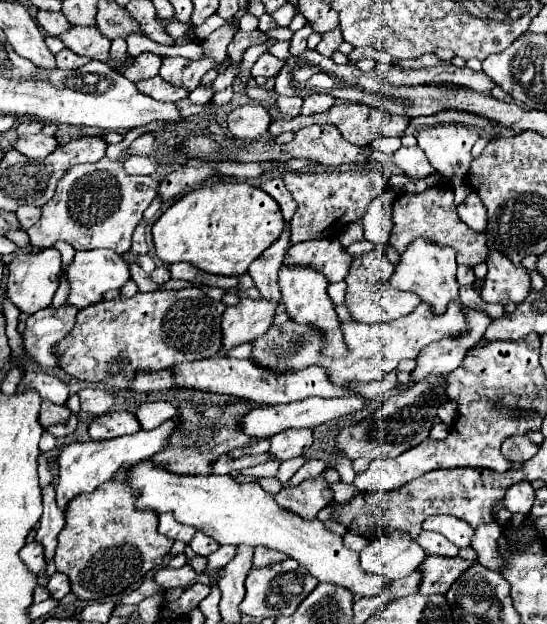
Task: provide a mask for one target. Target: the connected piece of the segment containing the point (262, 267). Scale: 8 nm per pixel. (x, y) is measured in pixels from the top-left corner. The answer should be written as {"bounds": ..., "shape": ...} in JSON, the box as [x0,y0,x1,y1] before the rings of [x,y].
{"bounds":[248,223,290,301],"shape":[[[286,223],[282,235],[248,269],[250,277],[254,279],[254,285],[260,289],[262,297],[268,301],[282,299],[280,285],[278,285],[278,267],[280,267],[282,257],[288,247],[290,247],[290,231],[288,231],[288,223]]]}

